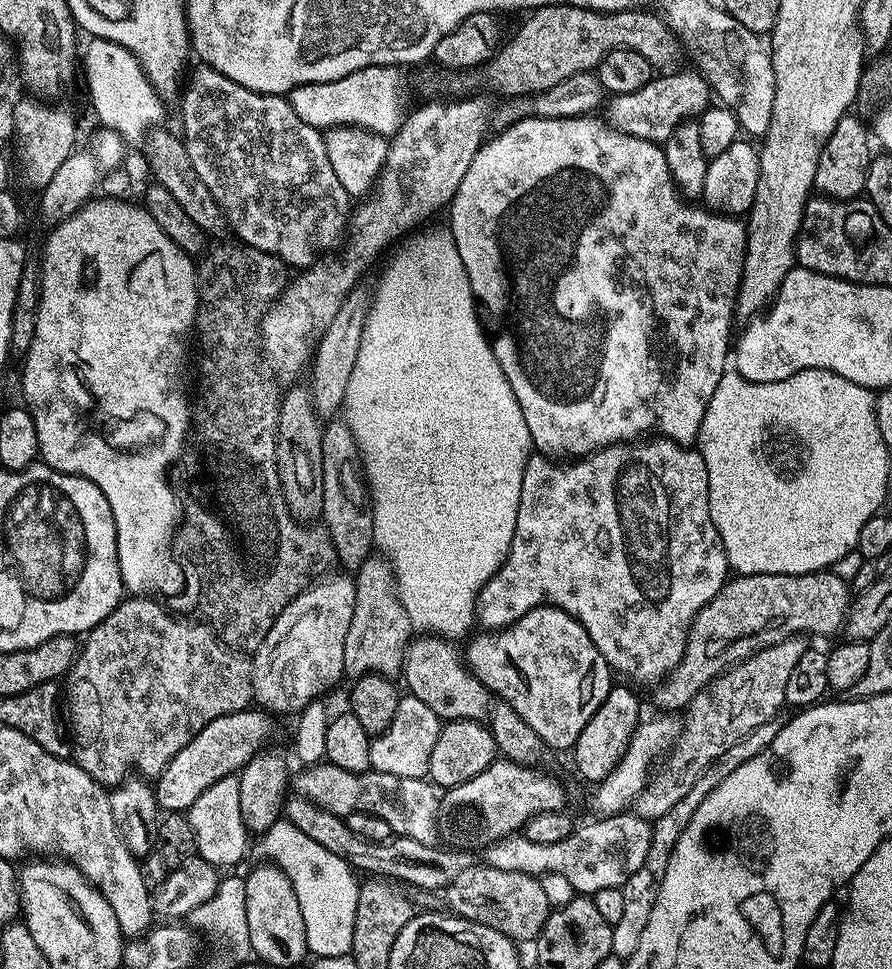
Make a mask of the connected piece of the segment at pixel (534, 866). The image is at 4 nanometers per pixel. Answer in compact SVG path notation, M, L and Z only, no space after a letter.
M625 810L615 814L604 814L601 820L592 820L589 824L577 827L569 836L562 838L562 842L539 843L530 842L522 834L508 836L497 844L491 844L486 849L487 867L498 870L514 870L518 874L535 876L537 878L546 874L562 874L574 886L577 894L591 894L598 890L610 890L611 888L623 888L624 883L646 862L646 853L650 851L650 838L652 837L652 824L640 816Z

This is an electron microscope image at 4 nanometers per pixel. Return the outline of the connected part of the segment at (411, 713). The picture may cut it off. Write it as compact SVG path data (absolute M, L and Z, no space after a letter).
M401 695L398 702L398 714L390 722L390 726L372 740L370 746L370 762L378 772L398 774L402 778L425 779L428 774L428 759L434 750L434 742L438 742L438 734L442 727L440 717L416 696Z

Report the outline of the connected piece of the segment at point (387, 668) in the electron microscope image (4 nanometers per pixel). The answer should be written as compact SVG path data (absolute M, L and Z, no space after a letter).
M369 558L360 571L355 573L356 605L354 614L350 618L350 630L346 630L346 646L344 647L344 676L359 678L369 674L396 678L401 675L404 658L408 655L408 645L414 636L414 629L410 622L410 614L402 606L396 591L396 581L392 575L392 568L382 558Z

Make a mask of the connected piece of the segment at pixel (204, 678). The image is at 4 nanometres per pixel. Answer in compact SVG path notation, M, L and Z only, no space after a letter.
M140 594L133 595L131 598L121 599L120 605L112 611L98 626L94 626L83 637L79 645L76 660L72 664L72 669L62 680L62 700L66 705L68 703L68 720L72 723L72 732L70 728L70 756L71 759L90 778L94 778L98 783L105 786L119 786L129 779L130 772L128 768L137 768L139 775L144 778L155 778L166 770L170 758L182 750L195 738L214 718L222 718L226 714L243 712L253 703L252 699L252 661L247 655L241 654L228 647L227 644L220 643L219 636L203 622L196 624L187 624L184 620L175 620L171 616L173 613L167 607L163 608L160 604L155 604L152 600L143 600L145 597Z

